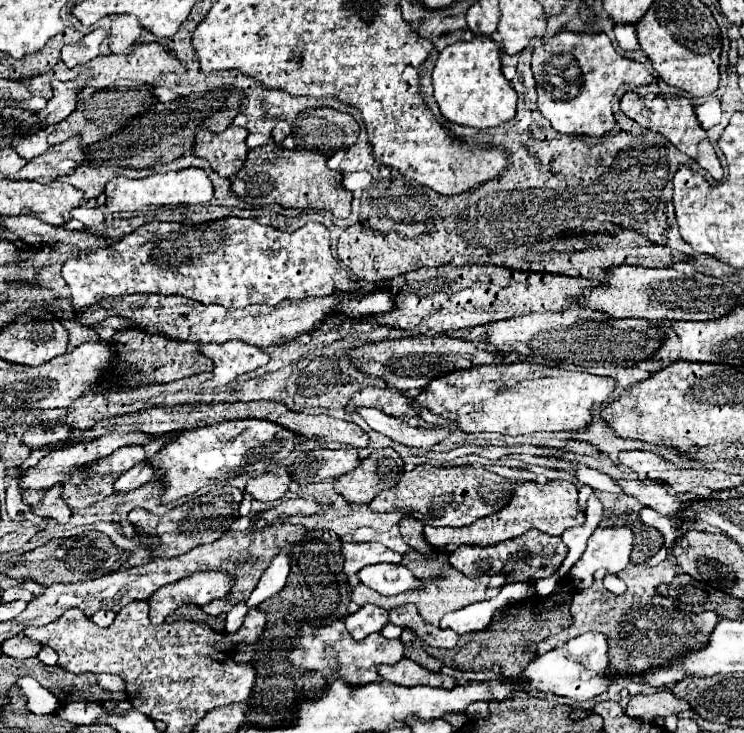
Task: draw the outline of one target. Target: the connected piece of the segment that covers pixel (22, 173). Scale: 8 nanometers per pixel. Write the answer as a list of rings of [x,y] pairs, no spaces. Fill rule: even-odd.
[[[71,136],[65,142],[49,148],[45,154],[29,160],[11,180],[33,180],[39,184],[49,184],[59,176],[71,174],[85,158],[79,144],[79,136]]]

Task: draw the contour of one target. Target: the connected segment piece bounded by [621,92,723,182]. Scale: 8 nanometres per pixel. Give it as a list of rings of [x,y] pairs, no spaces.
[[[627,92],[623,98],[621,98],[621,110],[627,118],[635,120],[639,126],[651,130],[651,132],[657,132],[657,134],[663,134],[675,148],[679,148],[683,154],[687,154],[691,160],[695,160],[703,170],[707,170],[711,174],[711,178],[715,182],[723,180],[723,168],[717,160],[717,154],[707,138],[707,132],[701,128],[697,116],[695,116],[695,110],[689,102],[689,98],[683,98],[683,96],[657,96],[653,100],[649,98],[641,98],[637,96],[635,92]]]

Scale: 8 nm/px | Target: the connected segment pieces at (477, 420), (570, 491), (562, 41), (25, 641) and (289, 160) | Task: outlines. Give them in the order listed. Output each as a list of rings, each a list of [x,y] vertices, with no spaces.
[[[531,362],[517,364],[487,364],[473,366],[469,370],[453,370],[431,380],[421,388],[411,404],[427,408],[431,414],[437,414],[459,426],[463,432],[499,432],[499,434],[531,434],[531,432],[559,432],[559,430],[579,430],[591,422],[591,408],[607,402],[615,390],[615,380],[605,376],[593,376],[585,372],[571,372],[563,368],[547,368]]]
[[[523,482],[515,486],[513,500],[497,512],[497,516],[487,516],[481,518],[465,528],[433,528],[425,526],[425,538],[427,542],[441,550],[443,554],[455,552],[459,546],[469,544],[469,546],[493,546],[503,540],[517,538],[529,530],[541,530],[549,536],[561,536],[567,528],[581,526],[585,522],[585,514],[579,512],[577,508],[577,488],[571,482],[547,482],[547,484],[537,484],[537,482]]]
[[[559,32],[533,46],[531,58],[537,82],[537,108],[561,134],[603,138],[615,126],[611,100],[623,84],[645,86],[653,82],[647,68],[635,60],[623,58],[605,34]]]
[[[17,634],[17,636],[9,638],[9,640],[5,640],[5,642],[1,644],[1,648],[3,648],[3,654],[5,654],[5,656],[11,656],[11,658],[17,658],[17,660],[23,660],[23,658],[37,656],[37,652],[41,650],[41,644],[33,642],[33,640],[27,638],[27,636]]]
[[[267,144],[249,150],[243,168],[231,180],[231,192],[251,206],[279,204],[283,208],[315,208],[329,210],[337,218],[347,218],[351,212],[351,192],[341,186],[341,174],[327,168],[327,158],[319,152],[283,150],[277,144]]]

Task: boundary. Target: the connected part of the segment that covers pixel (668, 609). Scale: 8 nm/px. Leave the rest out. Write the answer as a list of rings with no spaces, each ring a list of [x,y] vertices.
[[[669,560],[661,562],[655,568],[649,568],[647,564],[629,564],[623,572],[621,572],[621,580],[625,580],[625,584],[629,586],[627,592],[623,596],[613,596],[603,588],[601,580],[595,580],[591,588],[587,588],[585,592],[577,592],[571,600],[571,626],[565,628],[563,632],[545,638],[539,646],[537,646],[537,654],[545,654],[553,648],[559,648],[561,644],[565,644],[567,640],[571,640],[573,636],[579,636],[583,632],[609,632],[609,644],[613,648],[613,664],[621,664],[621,660],[629,660],[633,666],[637,668],[647,668],[649,664],[657,664],[657,660],[669,660],[669,656],[677,656],[677,652],[689,652],[689,648],[701,648],[701,644],[705,644],[705,640],[709,638],[709,632],[713,632],[717,620],[721,620],[721,616],[717,616],[715,612],[699,612],[699,614],[681,614],[673,602],[665,596],[657,594],[659,584],[667,584],[671,582],[675,576],[675,568]]]

